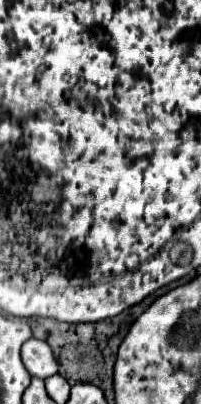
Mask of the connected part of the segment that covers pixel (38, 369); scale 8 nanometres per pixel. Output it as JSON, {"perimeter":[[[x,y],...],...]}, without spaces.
{"perimeter":[[[29,338],[21,348],[21,358],[31,376],[45,380],[45,378],[57,374],[57,362],[53,358],[53,352],[51,352],[49,344],[43,340]]]}

